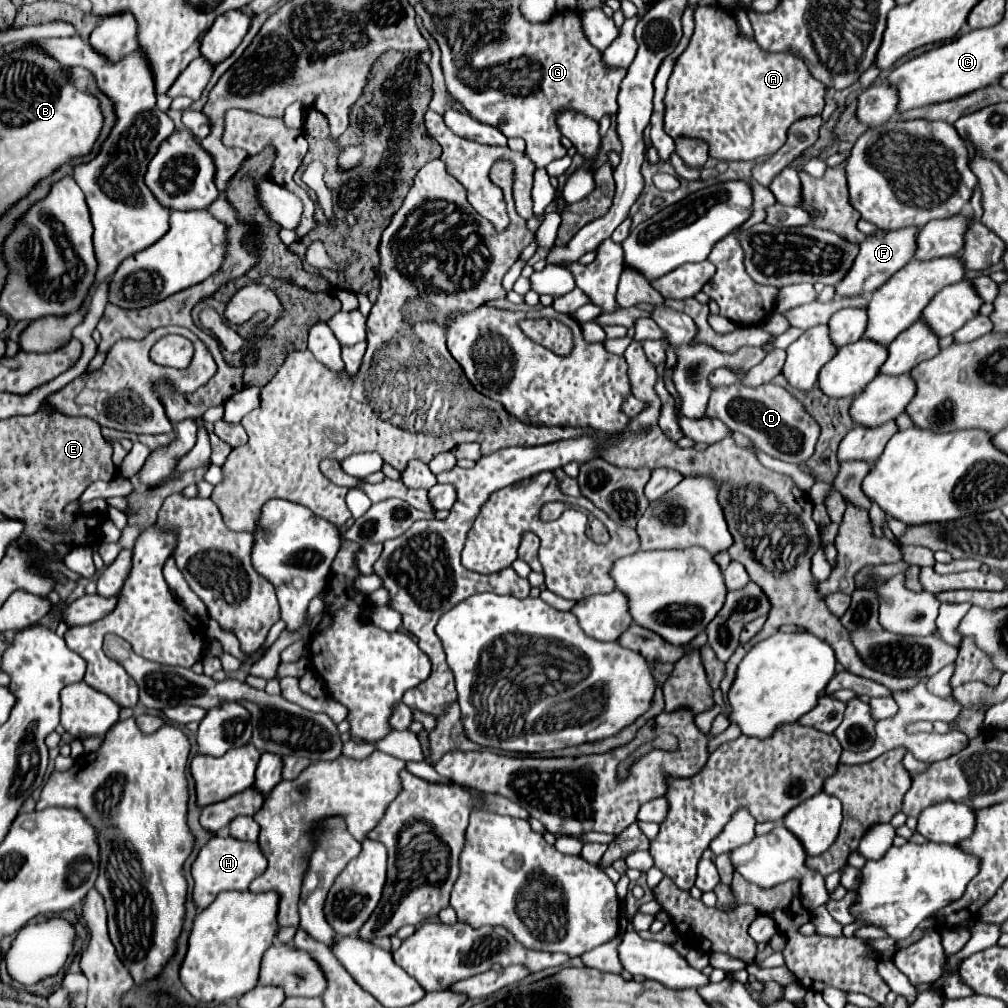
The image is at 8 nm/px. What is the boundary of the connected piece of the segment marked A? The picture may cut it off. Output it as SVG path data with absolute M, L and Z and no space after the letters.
M697 6L695 10L695 34L687 46L687 50L679 56L675 68L673 68L673 74L669 78L669 86L667 86L667 96L665 96L665 132L677 140L677 138L697 138L697 140L703 140L707 142L709 146L709 156L711 158L717 158L717 160L757 160L761 156L769 156L769 154L775 154L787 140L787 130L791 128L793 122L801 120L801 118L807 118L807 116L815 116L815 114L821 114L823 112L823 106L825 106L825 84L821 84L819 80L815 80L805 62L799 58L799 56L793 56L793 54L773 54L773 52L767 52L767 50L761 50L759 44L753 40L753 38L747 38L739 28L737 28L737 22L733 18L733 14L723 8L723 6Z

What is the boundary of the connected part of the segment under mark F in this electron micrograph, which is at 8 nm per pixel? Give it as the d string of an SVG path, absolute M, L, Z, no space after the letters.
M899 228L891 232L873 232L861 242L861 252L853 264L853 268L847 272L847 276L837 284L839 296L861 296L867 292L875 292L879 286L883 286L903 264L907 264L917 248L917 234L919 228Z

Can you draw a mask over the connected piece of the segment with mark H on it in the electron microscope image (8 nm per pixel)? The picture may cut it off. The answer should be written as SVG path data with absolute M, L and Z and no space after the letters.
M213 836L199 852L191 872L195 880L193 888L193 900L197 908L207 908L215 896L223 890L247 890L249 884L261 876L267 868L267 858L263 856L261 848L257 842L245 842L245 840L235 840L233 836Z

